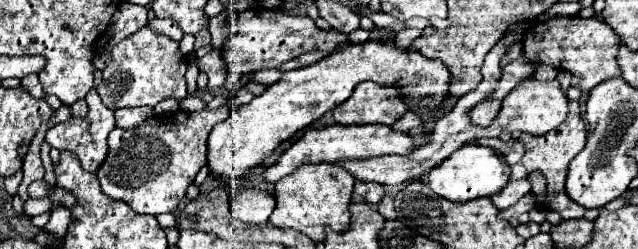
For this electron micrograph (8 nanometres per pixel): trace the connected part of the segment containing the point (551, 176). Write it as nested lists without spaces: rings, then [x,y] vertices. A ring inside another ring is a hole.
[[[569,101],[569,115],[565,119],[565,123],[561,123],[561,127],[541,135],[541,137],[533,137],[529,133],[523,133],[519,137],[519,141],[525,145],[525,155],[521,159],[521,163],[525,165],[527,173],[539,171],[545,181],[547,181],[547,195],[545,201],[541,203],[545,209],[549,211],[557,211],[561,215],[561,219],[583,219],[585,217],[585,207],[573,203],[569,199],[569,195],[565,195],[565,177],[567,177],[567,167],[571,163],[571,159],[583,151],[585,147],[585,137],[587,137],[587,127],[585,121],[581,119],[581,109],[577,101]]]

